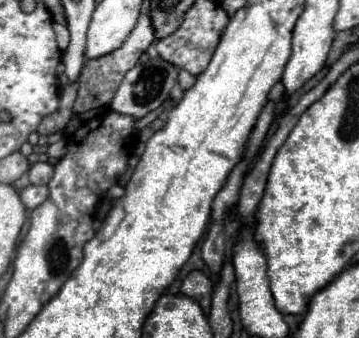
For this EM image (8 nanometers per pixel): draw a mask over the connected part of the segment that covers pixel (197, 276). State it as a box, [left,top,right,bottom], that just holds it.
[181,271,213,315]

